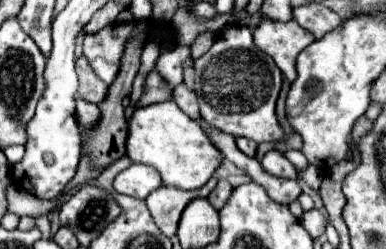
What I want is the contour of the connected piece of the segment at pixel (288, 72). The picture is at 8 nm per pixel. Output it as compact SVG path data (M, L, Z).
M294 20L290 22L260 22L260 26L252 32L254 44L274 58L282 74L294 82L296 80L296 58L298 54L310 46L316 38L308 34Z

